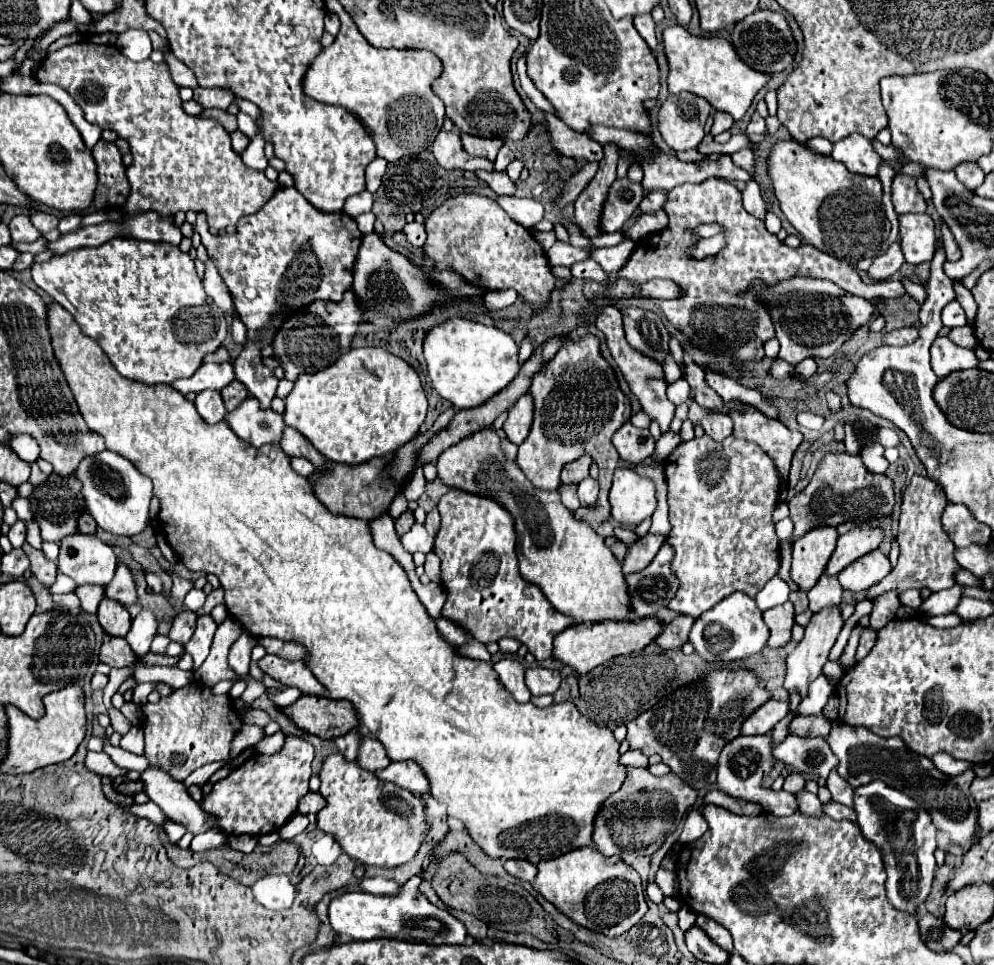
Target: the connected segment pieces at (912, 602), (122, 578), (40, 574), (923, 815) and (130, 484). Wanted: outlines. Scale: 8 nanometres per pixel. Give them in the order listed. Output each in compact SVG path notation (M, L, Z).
M909 589L907 593L903 593L903 597L899 597L899 601L901 601L901 605L907 605L907 607L913 607L913 609L917 609L919 605L921 605L921 591L917 591L917 589Z
M119 561L117 563L117 571L115 577L111 579L111 583L105 587L105 597L115 599L119 603L137 603L137 591L135 591L135 583L131 577L129 567Z
M23 545L23 551L29 557L29 561L31 561L29 569L39 579L39 583L43 583L45 587L53 585L53 581L57 577L57 565L53 561L45 559L45 555L39 549L33 549L31 545Z
M871 781L867 785L861 785L859 789L855 789L855 813L857 813L857 825L863 833L863 837L867 837L867 841L871 841L875 847L879 847L881 857L883 857L883 867L887 873L887 899L901 911L907 913L915 913L917 907L929 897L931 893L931 883L933 883L933 871L935 871L935 857L933 851L937 849L937 831L935 825L931 821L931 815L911 797L907 797L905 793L901 793L895 787L885 785L883 781Z
M101 451L97 455L85 457L77 467L75 475L83 483L81 491L87 503L87 511L93 515L103 531L133 537L143 533L145 527L151 525L153 517L149 515L149 503L153 497L153 483L145 475L141 475L135 465L125 457L113 451Z

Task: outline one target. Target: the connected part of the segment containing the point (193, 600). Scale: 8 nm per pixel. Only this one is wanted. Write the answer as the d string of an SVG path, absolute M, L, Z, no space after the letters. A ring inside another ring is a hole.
M191 589L187 595L185 595L185 607L187 609L191 609L191 611L195 611L195 609L199 609L203 603L205 603L205 591L203 589Z

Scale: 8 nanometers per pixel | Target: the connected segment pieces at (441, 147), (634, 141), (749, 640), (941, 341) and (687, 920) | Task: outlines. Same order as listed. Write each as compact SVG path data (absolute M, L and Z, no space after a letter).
M439 131L437 139L431 145L431 151L437 163L447 170L459 169L463 171L493 171L493 163L487 159L475 159L467 154L460 143L460 134L457 131Z
M593 125L591 129L587 129L587 135L591 139L595 139L597 143L617 143L623 151L627 153L633 153L637 157L637 161L641 161L643 165L643 189L649 193L649 191L655 191L655 189L661 189L661 191L671 191L673 187L681 185L681 183L701 183L709 177L717 177L717 179L725 179L725 181L751 181L751 175L737 167L729 155L721 155L719 159L711 161L711 159L703 159L699 162L683 162L679 161L675 155L671 153L665 153L661 151L659 147L655 147L655 143L651 141L651 137L639 137L639 133L627 133L627 129L607 129L603 125Z
M739 591L717 603L713 609L705 611L699 619L695 619L695 625L689 633L689 641L693 643L695 653L709 663L731 663L737 659L747 659L759 653L767 645L767 639L769 629L761 619L759 607L751 597Z
M939 335L931 345L931 367L939 379L947 377L947 373L975 367L975 363L975 351L955 345L947 335Z
M687 905L681 907L681 911L677 913L677 917L679 917L679 929L681 929L683 933L695 925L695 913L693 913Z

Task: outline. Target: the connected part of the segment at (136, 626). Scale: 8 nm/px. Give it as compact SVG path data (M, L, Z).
M141 609L141 613L133 619L133 625L127 633L127 643L131 645L131 649L143 657L145 653L149 653L151 641L157 635L157 617L153 611L149 609Z

